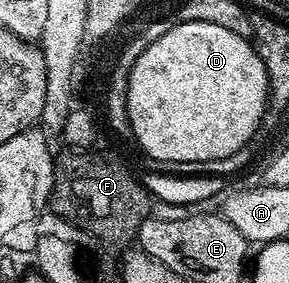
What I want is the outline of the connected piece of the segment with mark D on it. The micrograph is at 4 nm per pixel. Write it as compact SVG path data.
M190 21L189 23L174 25L169 31L165 31L165 35L161 35L153 43L149 43L149 47L141 52L129 75L128 119L132 127L131 137L144 149L145 152L143 153L153 160L173 160L176 163L205 163L206 160L224 159L225 156L241 150L241 147L252 144L253 138L251 136L254 135L255 128L261 125L268 108L267 72L265 71L265 63L261 63L254 44L246 37L233 35L233 31L228 31L226 27L217 27L217 23Z

